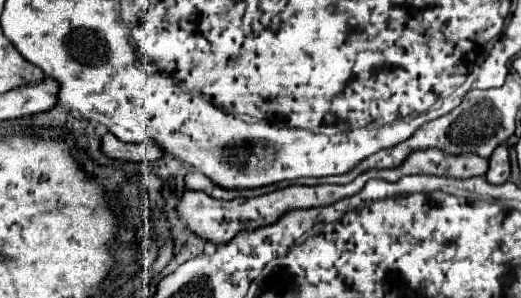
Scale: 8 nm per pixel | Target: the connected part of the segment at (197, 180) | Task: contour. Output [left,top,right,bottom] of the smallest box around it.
[185,172,241,198]

